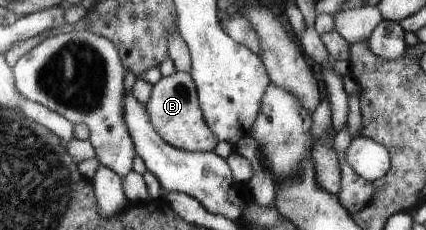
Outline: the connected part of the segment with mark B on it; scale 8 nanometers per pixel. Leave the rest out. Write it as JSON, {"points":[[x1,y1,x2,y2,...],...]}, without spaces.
{"points":[[174,72,152,84,152,94,146,103,154,128,163,141,188,152,213,152,219,141,205,121,203,109,198,100,198,88,191,74]]}

